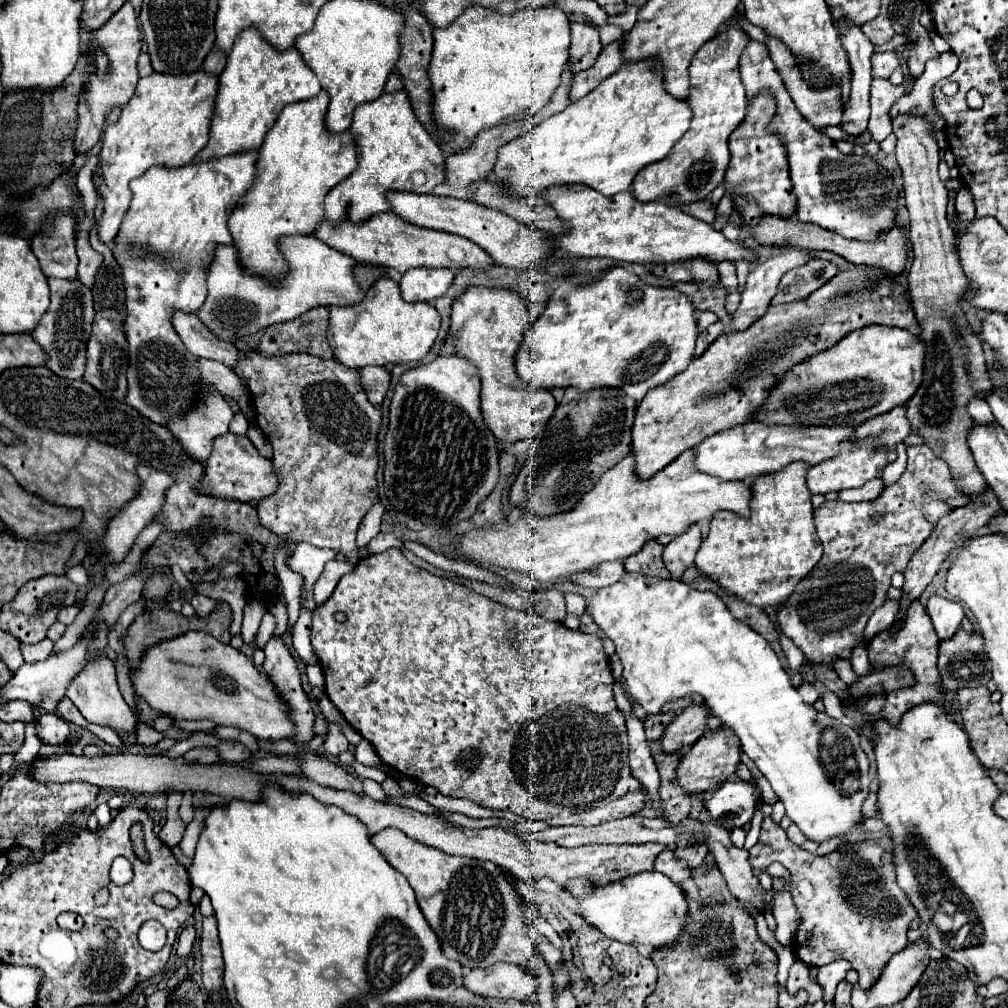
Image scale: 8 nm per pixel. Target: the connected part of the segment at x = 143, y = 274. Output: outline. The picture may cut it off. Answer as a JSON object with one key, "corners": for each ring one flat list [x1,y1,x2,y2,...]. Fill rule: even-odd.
{"corners":[[258,150,238,152,222,158,212,158,206,162,188,162,184,166,152,166,140,178,130,182,134,192,130,210,124,216,122,228,118,232,118,246,114,250,116,260,122,266,124,288,126,288,126,338,128,338,128,396,126,402,142,412,148,420,158,424,166,424,166,418,172,414,184,412,198,396,198,382,200,372,196,370,196,356,192,356,186,346,182,344,180,336,172,328,170,314,172,310,196,312,206,300,206,284,204,284,204,270,212,260,212,252,216,244,230,244,232,234,228,230,228,218,238,204,238,200,248,192,254,184,258,164],[128,244,142,244,146,246,152,256,146,260,136,260,128,256]]}

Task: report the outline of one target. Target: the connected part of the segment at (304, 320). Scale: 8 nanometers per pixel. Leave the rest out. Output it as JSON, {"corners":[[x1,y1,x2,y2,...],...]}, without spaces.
{"corners":[[316,306,302,316,266,328,256,350,262,356,282,356,290,352,306,352,318,358,332,358,332,348,326,342,328,306]]}

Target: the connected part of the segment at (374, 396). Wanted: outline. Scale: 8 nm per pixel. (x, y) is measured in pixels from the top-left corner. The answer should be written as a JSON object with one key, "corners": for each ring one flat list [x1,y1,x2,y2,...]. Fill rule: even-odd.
{"corners":[[370,366,370,368,362,368,362,388,368,394,368,400,372,404,382,404,388,388,390,388,390,374,386,368,382,366]]}

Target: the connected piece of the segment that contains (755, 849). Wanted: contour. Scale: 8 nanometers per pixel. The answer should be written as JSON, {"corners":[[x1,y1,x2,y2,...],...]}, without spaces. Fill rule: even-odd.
{"corners":[[766,816,760,840,752,846,748,862,752,868,766,868,776,860,790,870,790,894,800,914,800,924,792,942,796,958,806,964,810,964,810,954,822,954,822,964,846,958,858,972,860,986,870,988,890,956,908,946,906,932,918,914,896,884,888,828,878,818,864,818,862,832,864,840,846,842,830,854,814,856,790,842,786,830]]}

